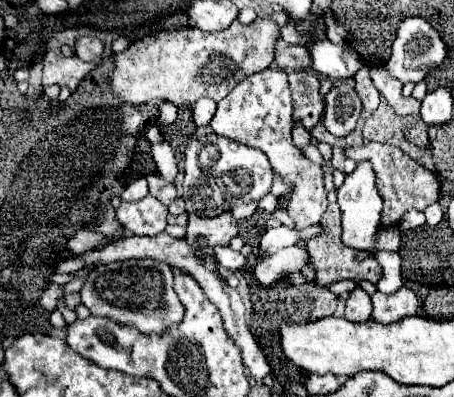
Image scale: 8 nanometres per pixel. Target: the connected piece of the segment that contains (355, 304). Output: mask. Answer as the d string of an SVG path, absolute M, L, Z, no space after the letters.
M356 288L354 292L350 292L350 298L346 300L346 314L344 318L348 318L350 322L366 322L372 316L372 302L370 296Z

